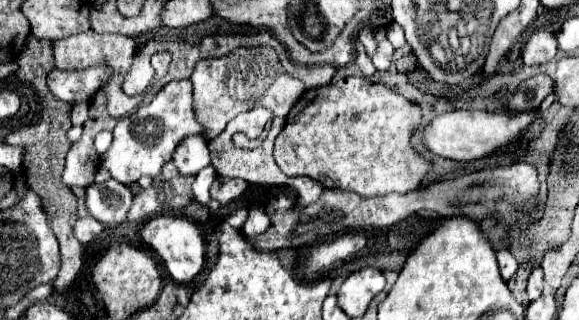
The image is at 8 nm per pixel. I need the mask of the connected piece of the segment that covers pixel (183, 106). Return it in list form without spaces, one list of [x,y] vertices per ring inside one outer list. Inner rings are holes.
[[[174,80],[166,84],[150,104],[140,106],[132,116],[122,118],[114,128],[114,142],[102,156],[102,166],[108,168],[114,180],[120,184],[134,184],[142,176],[155,178],[162,174],[166,162],[172,160],[176,146],[192,136],[202,134],[204,128],[198,124],[192,110],[192,84],[190,80]]]

